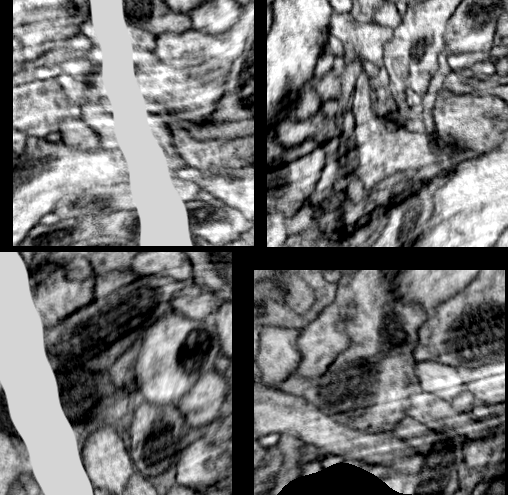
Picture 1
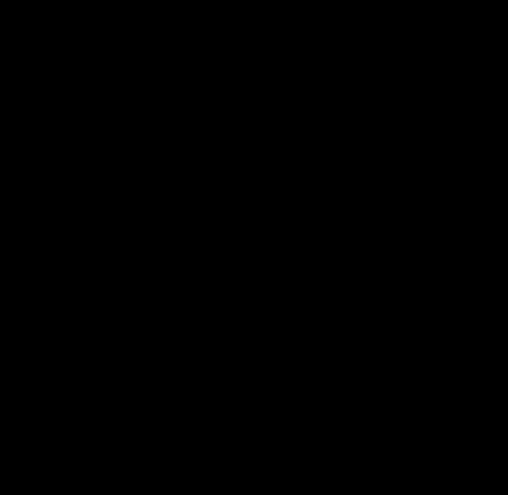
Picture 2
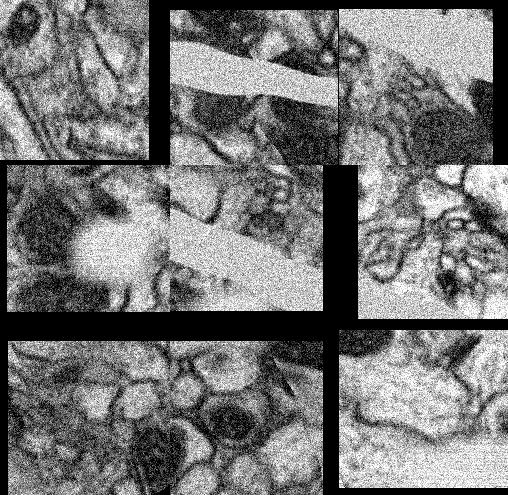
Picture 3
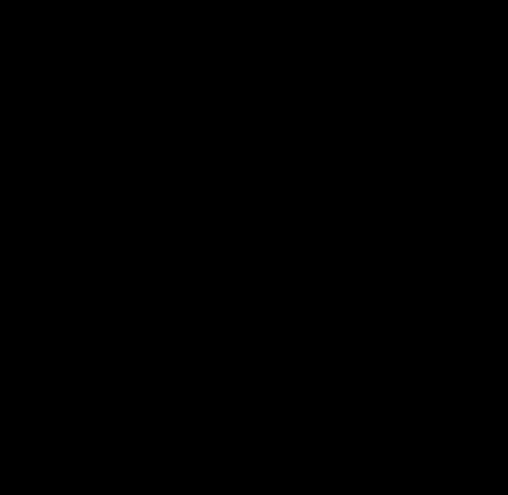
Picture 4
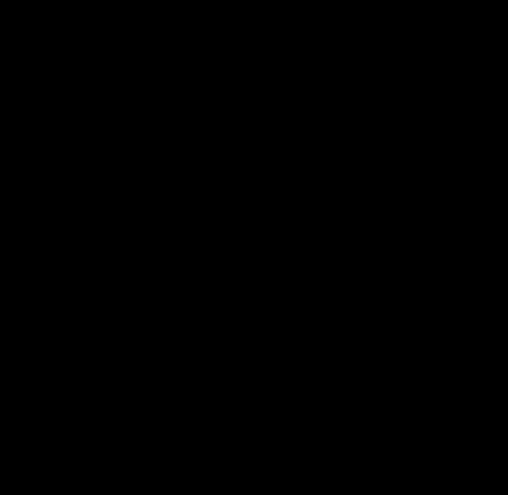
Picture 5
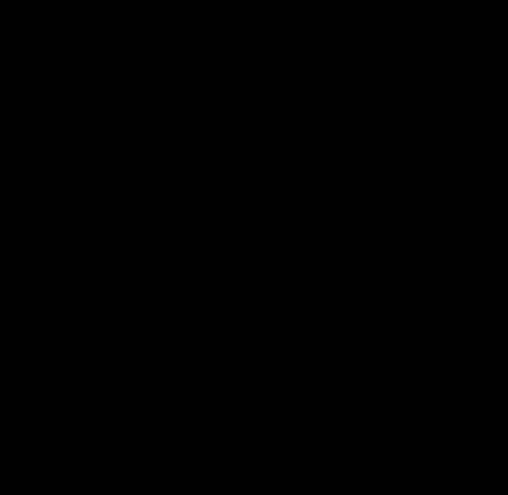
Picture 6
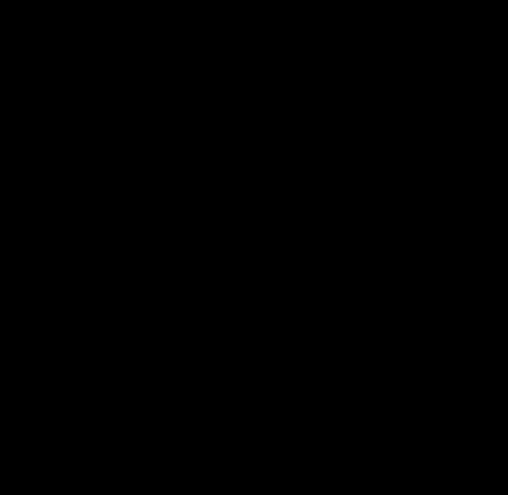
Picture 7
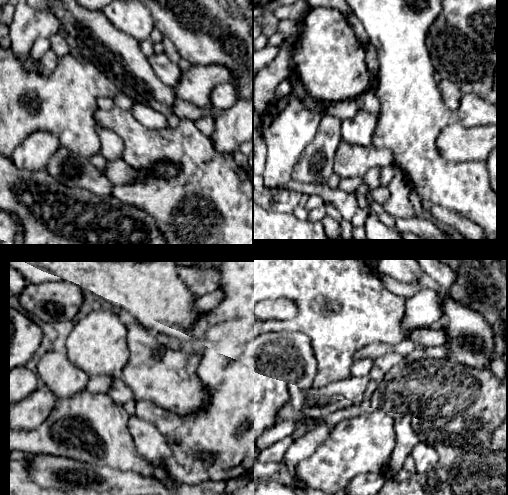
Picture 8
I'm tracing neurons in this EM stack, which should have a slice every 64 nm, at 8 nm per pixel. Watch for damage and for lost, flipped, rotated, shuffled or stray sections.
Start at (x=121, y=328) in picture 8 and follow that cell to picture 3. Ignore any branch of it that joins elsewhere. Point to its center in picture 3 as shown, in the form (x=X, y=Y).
(x=291, y=455)

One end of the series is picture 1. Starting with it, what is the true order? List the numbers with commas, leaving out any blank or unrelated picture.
1, 3, 8

